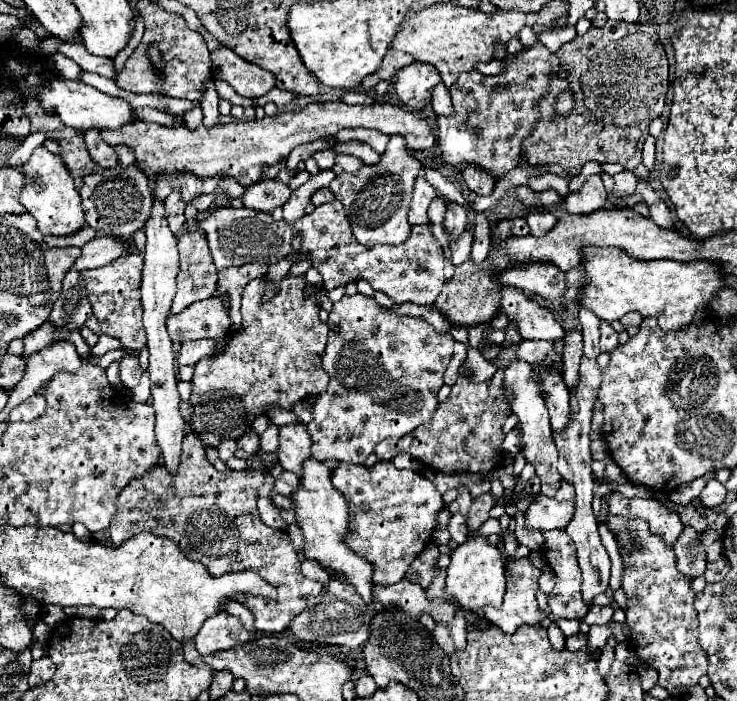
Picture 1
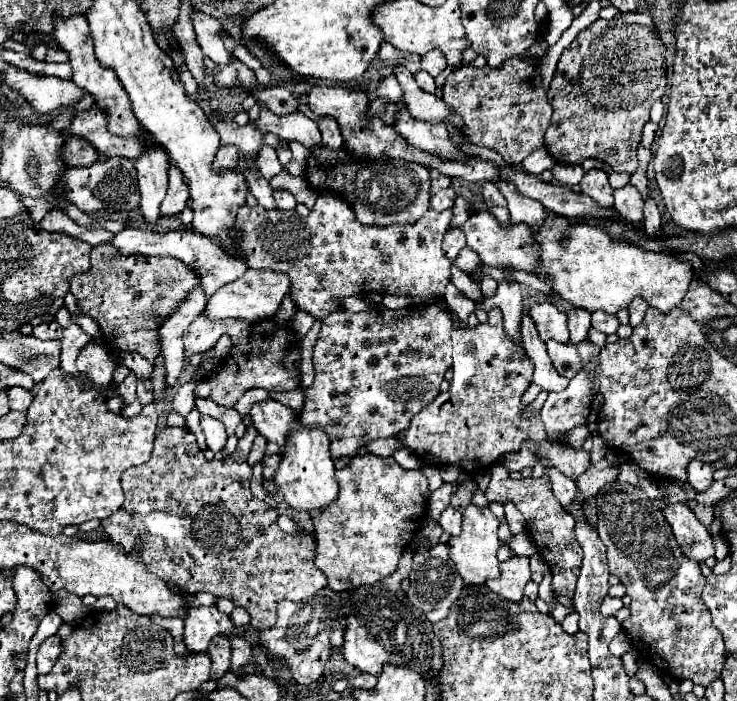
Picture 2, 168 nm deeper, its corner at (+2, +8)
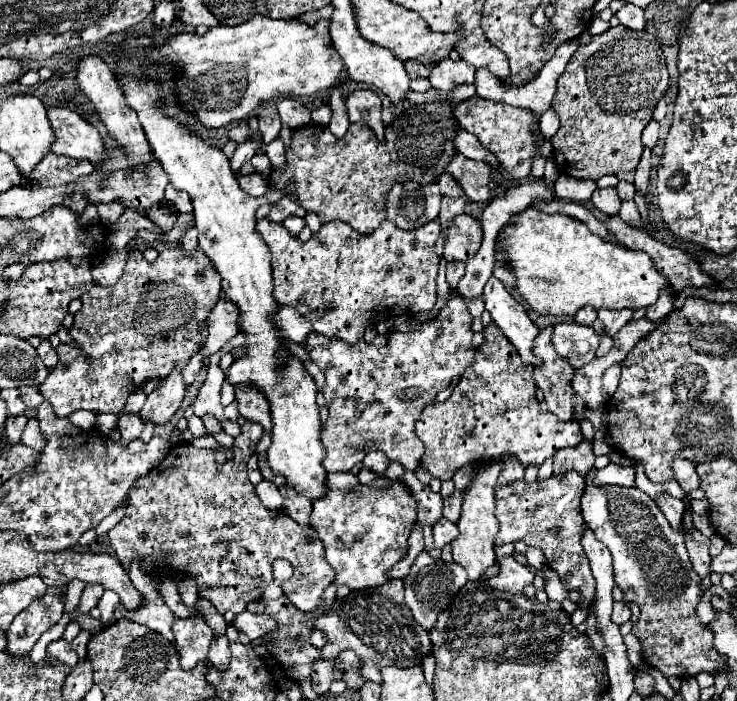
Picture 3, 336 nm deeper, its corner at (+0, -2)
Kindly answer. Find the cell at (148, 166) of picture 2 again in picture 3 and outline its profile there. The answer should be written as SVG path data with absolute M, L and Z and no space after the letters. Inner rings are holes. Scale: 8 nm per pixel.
M87 56L83 58L83 62L79 64L79 74L77 74L77 82L81 86L81 90L87 94L87 98L95 104L101 120L105 122L109 134L121 144L123 152L127 154L127 160L131 164L143 164L151 158L151 146L143 134L143 128L141 128L141 122L137 118L137 112L133 108L127 106L125 102L125 96L123 96L123 90L119 88L113 72L107 68L107 64L99 58L99 56Z

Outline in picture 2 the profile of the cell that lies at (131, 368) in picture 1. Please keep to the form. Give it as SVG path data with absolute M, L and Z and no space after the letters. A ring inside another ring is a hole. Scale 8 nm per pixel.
M129 372L127 378L119 384L119 396L125 402L133 402L135 400L135 382L137 382L137 376L133 372Z

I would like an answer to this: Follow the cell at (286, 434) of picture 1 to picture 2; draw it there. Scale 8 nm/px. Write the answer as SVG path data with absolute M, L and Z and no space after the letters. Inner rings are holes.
M267 400L253 404L251 408L253 426L263 434L269 442L279 444L283 452L283 444L287 444L287 436L291 436L291 428L295 428L295 420L299 420L297 412L289 406L283 406L277 400Z

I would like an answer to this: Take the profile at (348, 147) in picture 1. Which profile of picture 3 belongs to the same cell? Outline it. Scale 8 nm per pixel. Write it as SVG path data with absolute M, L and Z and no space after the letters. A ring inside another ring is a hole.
M237 124L229 130L229 140L241 144L241 142L245 142L245 138L251 138L251 130L247 124Z

